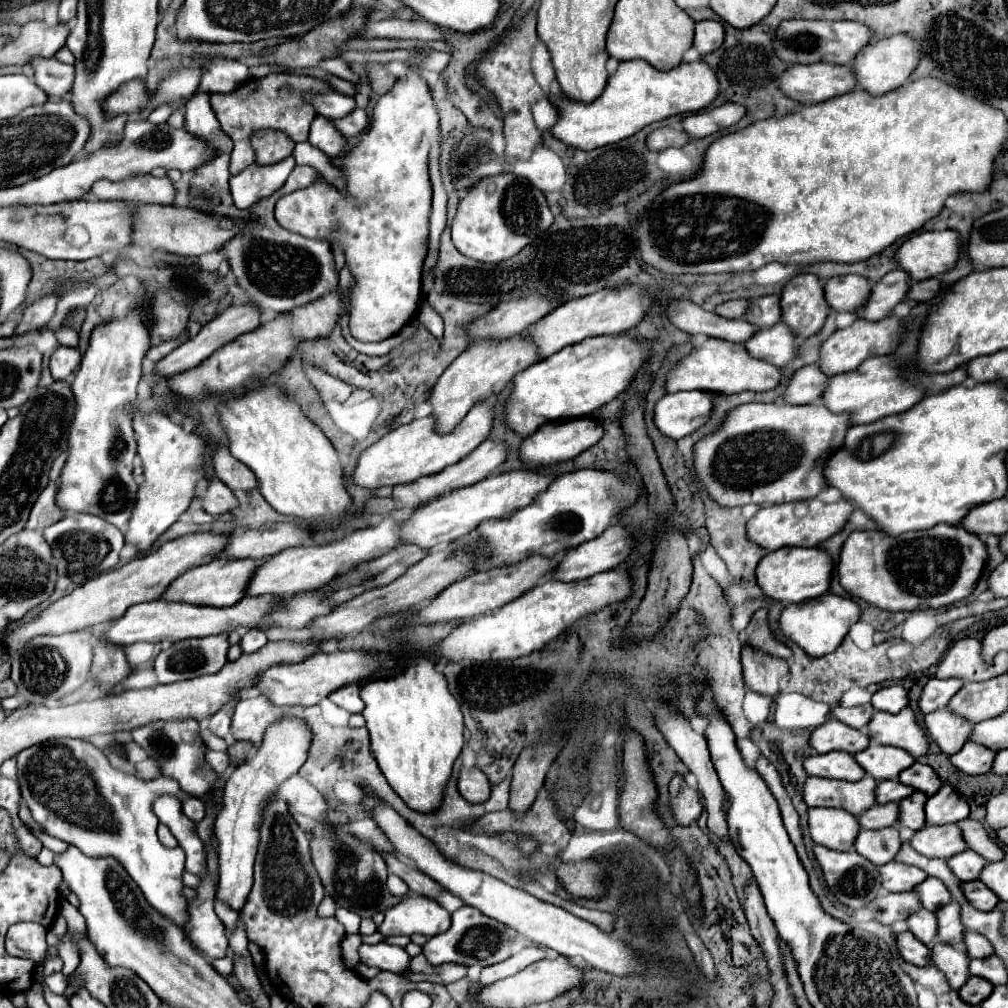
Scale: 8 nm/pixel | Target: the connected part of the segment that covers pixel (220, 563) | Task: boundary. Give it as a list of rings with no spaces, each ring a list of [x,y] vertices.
[[[214,559],[206,565],[194,567],[174,579],[164,595],[160,599],[164,601],[176,601],[176,603],[190,603],[190,605],[208,605],[208,607],[230,607],[238,603],[244,597],[248,577],[254,573],[256,565],[260,561],[226,561],[226,559]]]

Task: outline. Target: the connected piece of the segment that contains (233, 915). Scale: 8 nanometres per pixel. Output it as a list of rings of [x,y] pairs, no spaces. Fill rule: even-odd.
[[[216,901],[214,907],[216,907],[216,915],[220,917],[220,921],[222,921],[224,927],[226,927],[226,933],[232,933],[234,927],[238,925],[238,911],[226,909],[224,905],[220,905],[220,901]]]

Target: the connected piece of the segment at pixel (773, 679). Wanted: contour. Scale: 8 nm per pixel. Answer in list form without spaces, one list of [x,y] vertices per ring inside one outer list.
[[[748,645],[742,647],[742,667],[746,685],[762,695],[776,695],[778,681],[788,673],[788,663],[778,657],[770,657]]]

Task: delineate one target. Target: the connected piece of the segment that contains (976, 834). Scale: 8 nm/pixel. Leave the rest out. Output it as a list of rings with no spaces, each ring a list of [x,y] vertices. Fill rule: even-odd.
[[[962,819],[962,821],[958,821],[958,827],[960,827],[968,847],[972,851],[976,851],[978,855],[982,855],[986,861],[1000,861],[1004,857],[1002,847],[990,839],[990,835],[986,833],[986,829],[982,827],[980,821]]]

